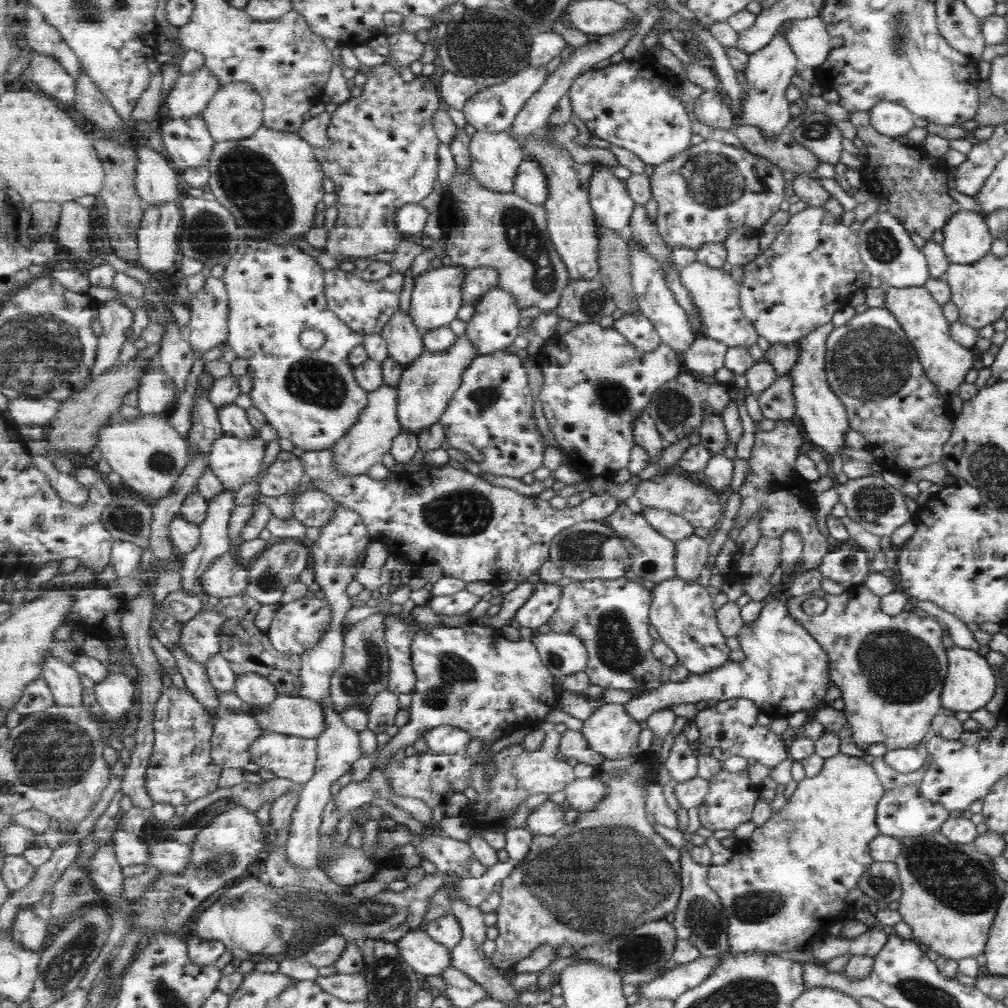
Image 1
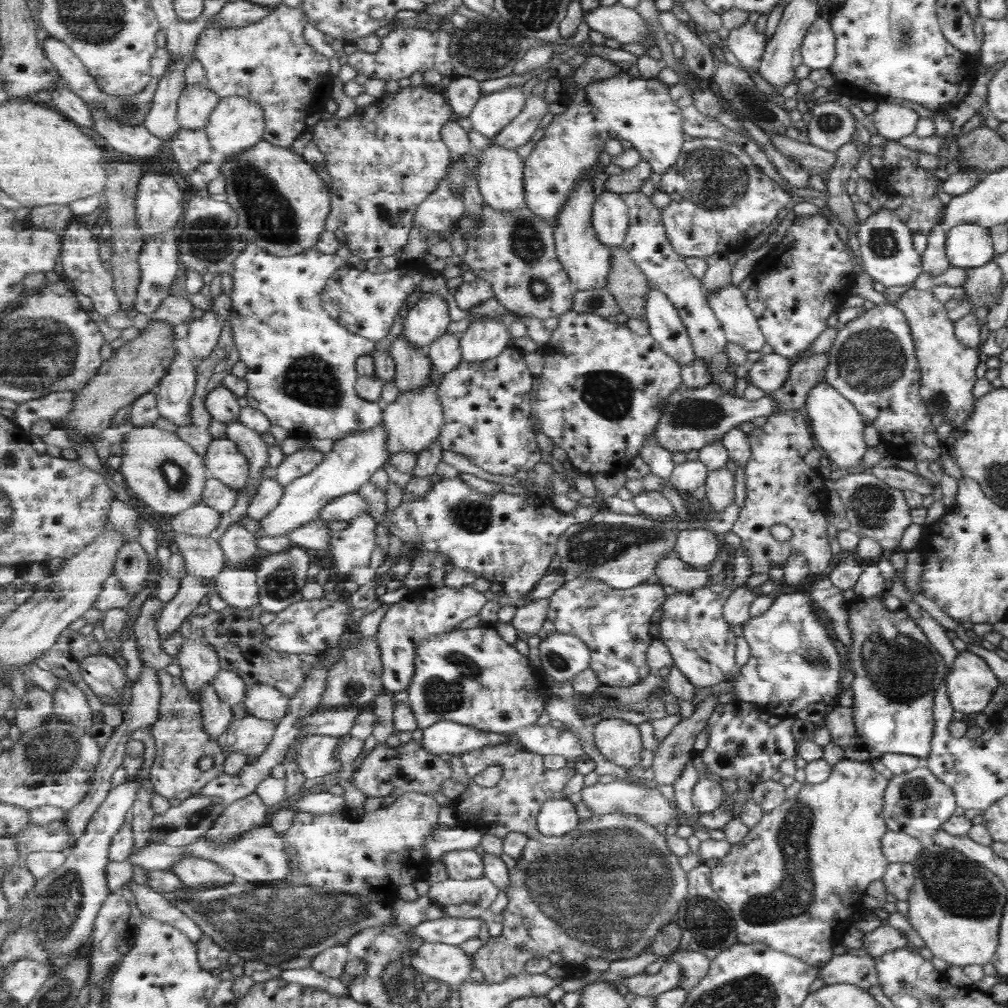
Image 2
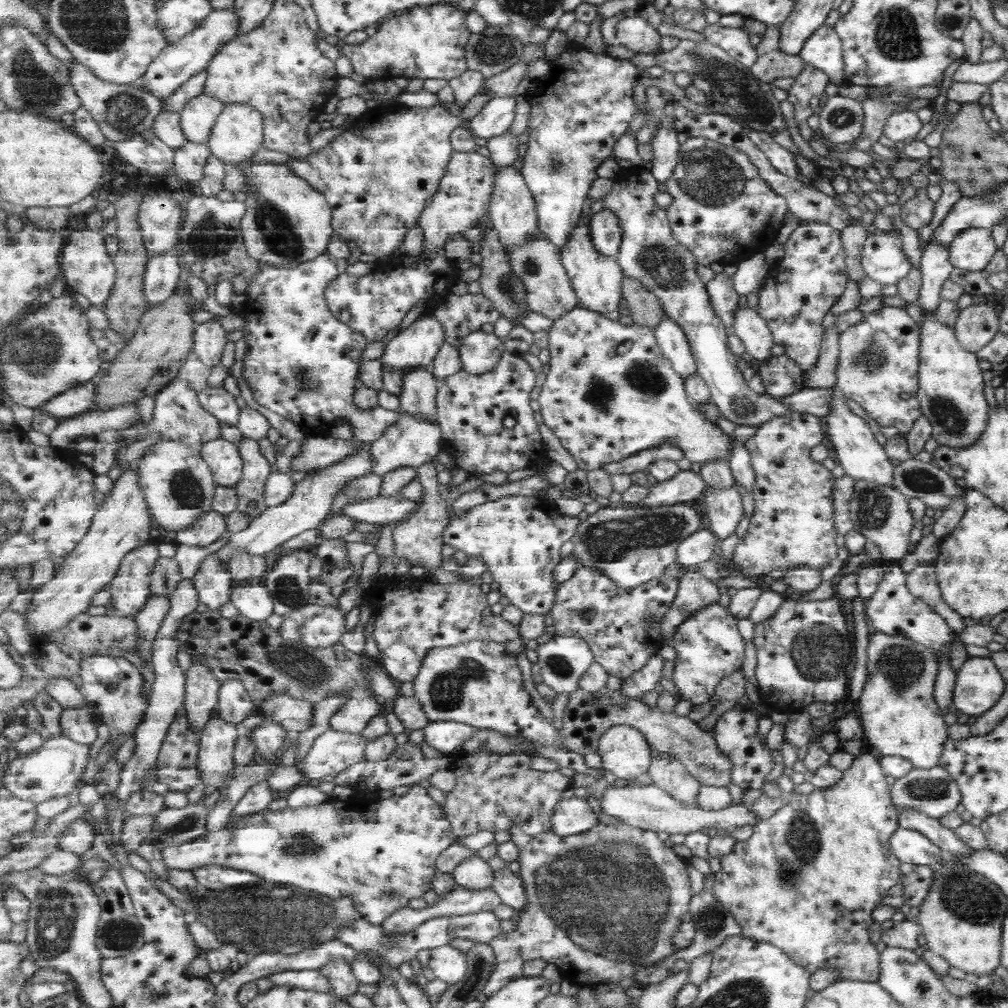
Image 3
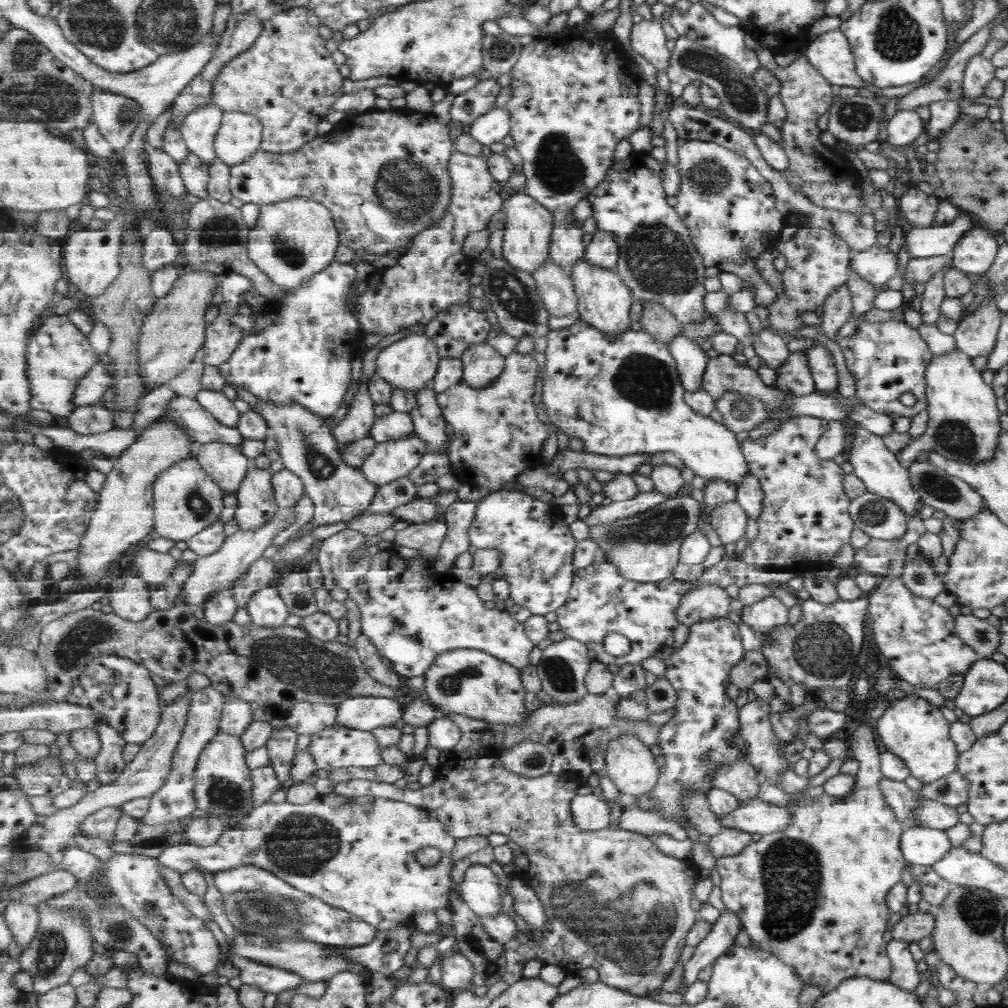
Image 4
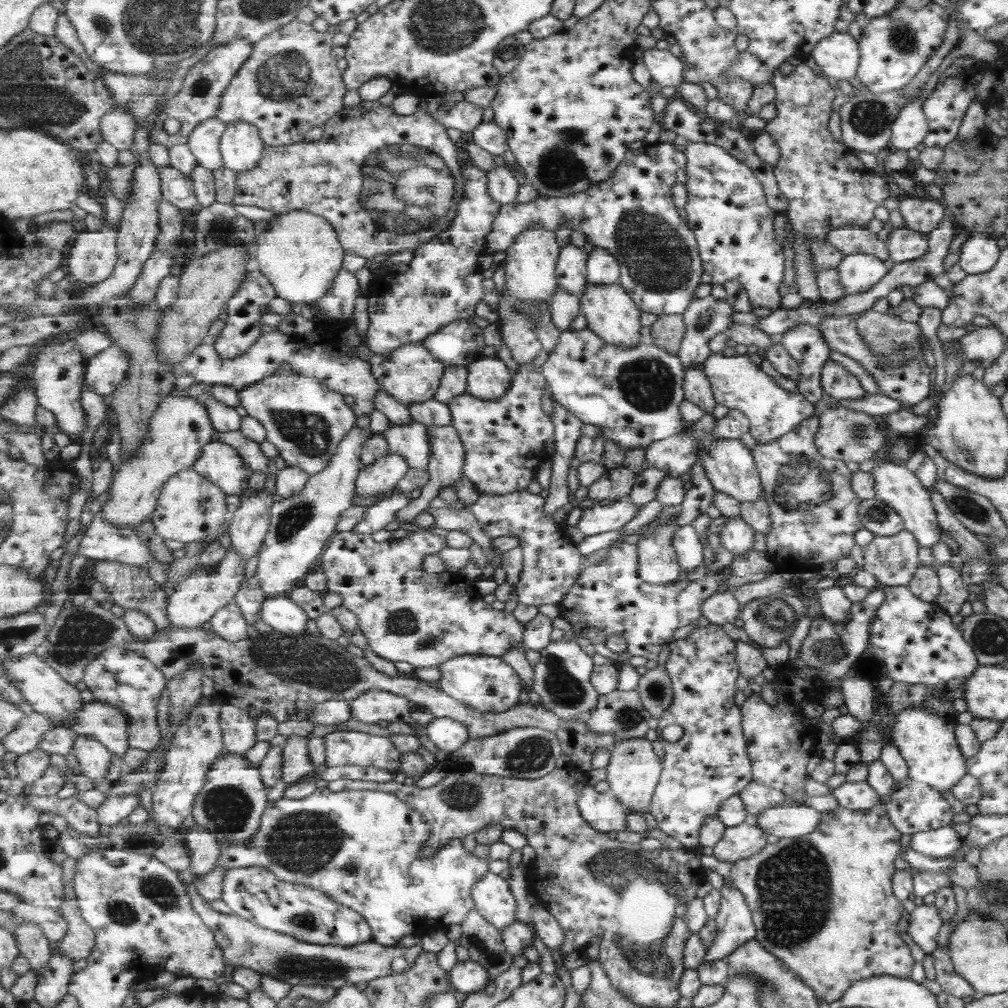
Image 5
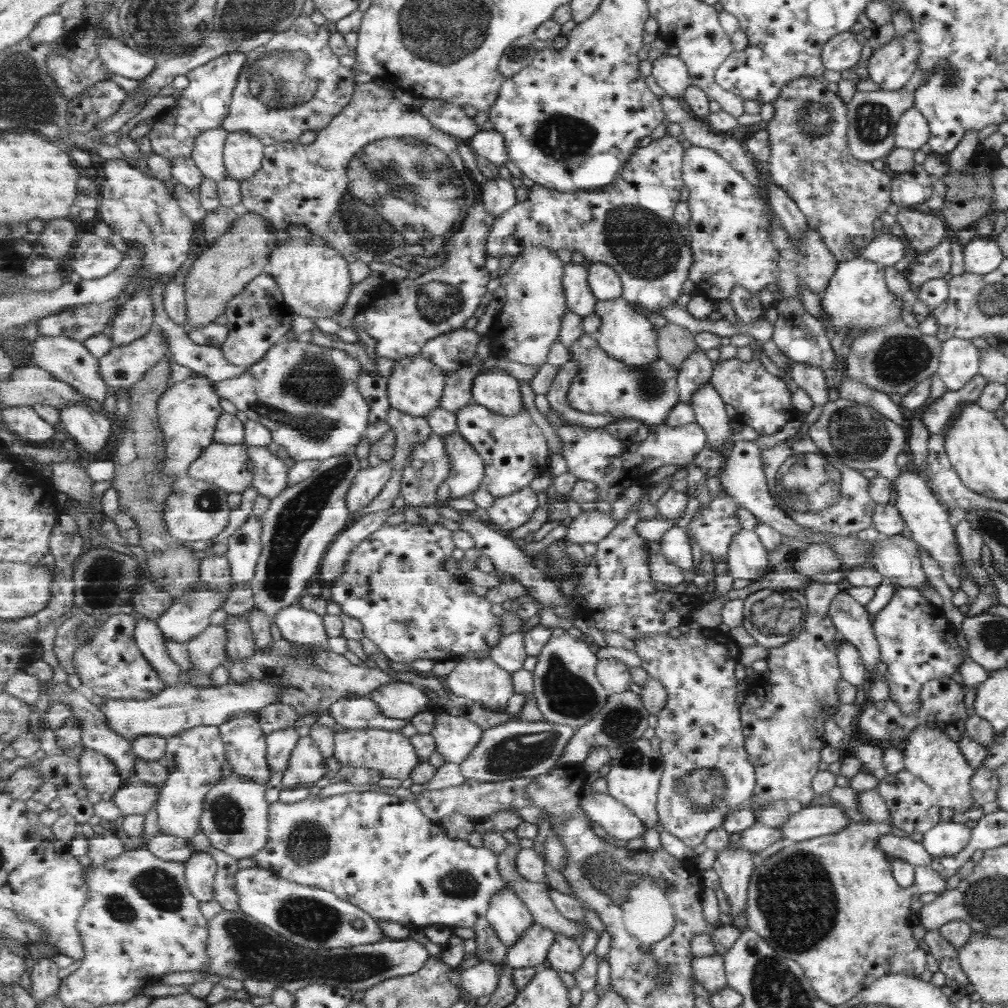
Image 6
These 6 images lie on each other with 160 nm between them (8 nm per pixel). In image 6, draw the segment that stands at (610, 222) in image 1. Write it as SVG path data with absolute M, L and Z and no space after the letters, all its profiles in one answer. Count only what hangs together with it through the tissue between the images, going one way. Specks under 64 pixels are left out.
M604 262L589 263L588 281L598 300L613 300L622 296L624 286L619 273Z

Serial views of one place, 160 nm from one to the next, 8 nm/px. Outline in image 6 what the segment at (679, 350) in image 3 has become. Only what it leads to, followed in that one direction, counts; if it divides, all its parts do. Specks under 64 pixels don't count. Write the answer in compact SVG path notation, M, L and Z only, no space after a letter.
M711 384L699 388L693 394L695 422L706 431L706 446L723 454L722 468L727 466L736 447L733 418L729 418L725 404L722 396Z

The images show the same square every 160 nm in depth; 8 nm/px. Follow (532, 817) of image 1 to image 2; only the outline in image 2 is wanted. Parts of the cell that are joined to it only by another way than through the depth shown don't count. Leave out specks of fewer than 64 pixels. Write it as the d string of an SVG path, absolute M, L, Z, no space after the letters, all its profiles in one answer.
M567 798L551 799L542 806L538 829L547 836L560 837L577 830L581 822L573 802Z

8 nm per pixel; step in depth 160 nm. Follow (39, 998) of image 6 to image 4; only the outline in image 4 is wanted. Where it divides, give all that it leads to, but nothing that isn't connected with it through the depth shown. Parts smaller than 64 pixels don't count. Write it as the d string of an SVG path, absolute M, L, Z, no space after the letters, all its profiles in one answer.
M9 904L1 912L21 951L27 950L39 932L41 920L38 908L27 904Z

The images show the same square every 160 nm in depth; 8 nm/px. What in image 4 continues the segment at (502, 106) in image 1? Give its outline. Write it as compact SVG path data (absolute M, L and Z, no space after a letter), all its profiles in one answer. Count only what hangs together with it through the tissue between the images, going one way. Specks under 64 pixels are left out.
M493 107L487 114L476 118L476 122L468 127L470 135L489 146L505 140L512 129L511 113L507 107Z

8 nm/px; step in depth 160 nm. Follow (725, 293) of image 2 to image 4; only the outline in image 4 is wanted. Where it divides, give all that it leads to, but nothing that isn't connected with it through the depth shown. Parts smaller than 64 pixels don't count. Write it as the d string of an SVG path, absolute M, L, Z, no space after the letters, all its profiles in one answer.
M767 329L751 334L748 343L754 347L756 355L763 360L763 364L773 370L781 366L790 354L785 345L786 339Z

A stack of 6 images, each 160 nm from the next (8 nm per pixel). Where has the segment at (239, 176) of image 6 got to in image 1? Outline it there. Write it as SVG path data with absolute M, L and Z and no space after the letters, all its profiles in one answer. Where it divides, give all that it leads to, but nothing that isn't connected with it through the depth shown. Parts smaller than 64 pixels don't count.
M248 82L222 85L203 112L210 133L216 142L241 141L255 134L264 125L264 98Z

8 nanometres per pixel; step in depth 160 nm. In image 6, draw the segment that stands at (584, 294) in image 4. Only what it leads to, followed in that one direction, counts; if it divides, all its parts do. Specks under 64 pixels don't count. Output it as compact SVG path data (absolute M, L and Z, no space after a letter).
M622 296L613 300L598 300L595 314L600 316L600 327L590 335L599 343L599 347L607 351L613 358L641 370L653 361L662 358L658 345L658 331L650 319L637 312L628 300Z

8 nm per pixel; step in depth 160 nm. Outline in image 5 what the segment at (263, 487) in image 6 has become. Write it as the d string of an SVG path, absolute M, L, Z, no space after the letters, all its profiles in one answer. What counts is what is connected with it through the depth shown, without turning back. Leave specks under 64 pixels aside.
M219 432L216 433L215 440L226 443L233 446L238 454L242 456L243 461L247 466L251 467L254 472L261 471L267 474L267 465L269 464L269 458L263 454L260 444L245 437L243 433L239 432Z

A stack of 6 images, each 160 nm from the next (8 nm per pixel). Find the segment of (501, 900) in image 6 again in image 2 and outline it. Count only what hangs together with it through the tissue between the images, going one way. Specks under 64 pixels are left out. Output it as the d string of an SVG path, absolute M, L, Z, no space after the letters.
M474 849L454 850L442 857L447 873L453 880L477 880L485 878L485 862Z

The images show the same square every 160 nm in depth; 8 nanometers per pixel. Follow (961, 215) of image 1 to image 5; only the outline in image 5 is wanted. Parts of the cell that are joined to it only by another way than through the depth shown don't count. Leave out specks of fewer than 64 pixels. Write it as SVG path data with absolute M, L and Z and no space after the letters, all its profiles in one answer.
M972 231L960 246L957 264L966 274L987 272L995 264L999 253L995 238Z

